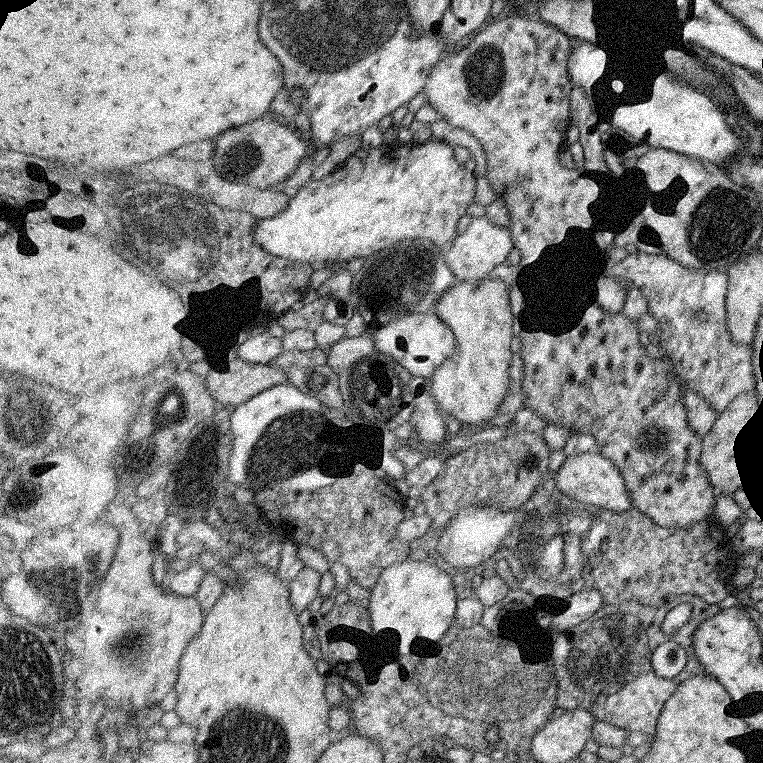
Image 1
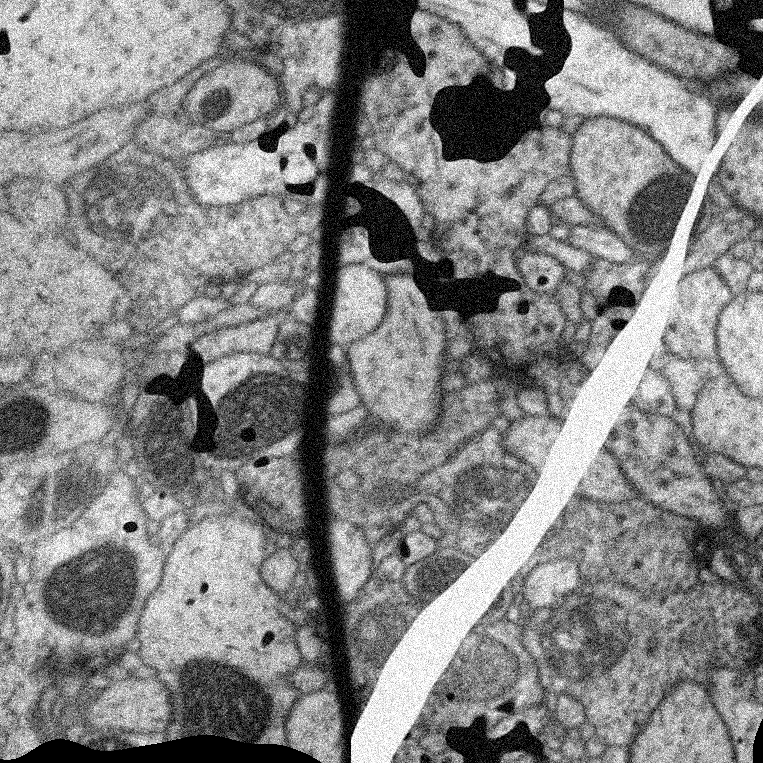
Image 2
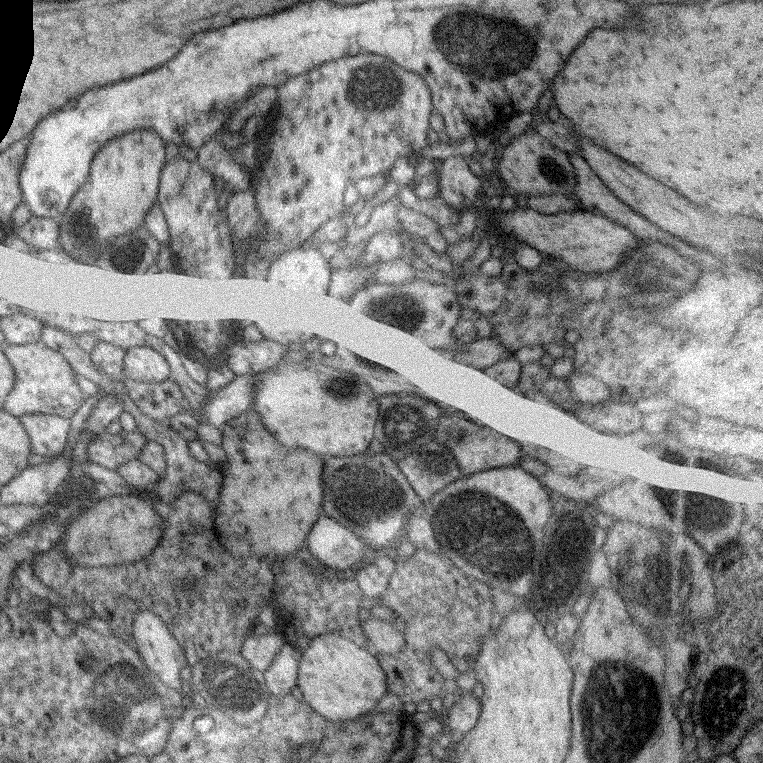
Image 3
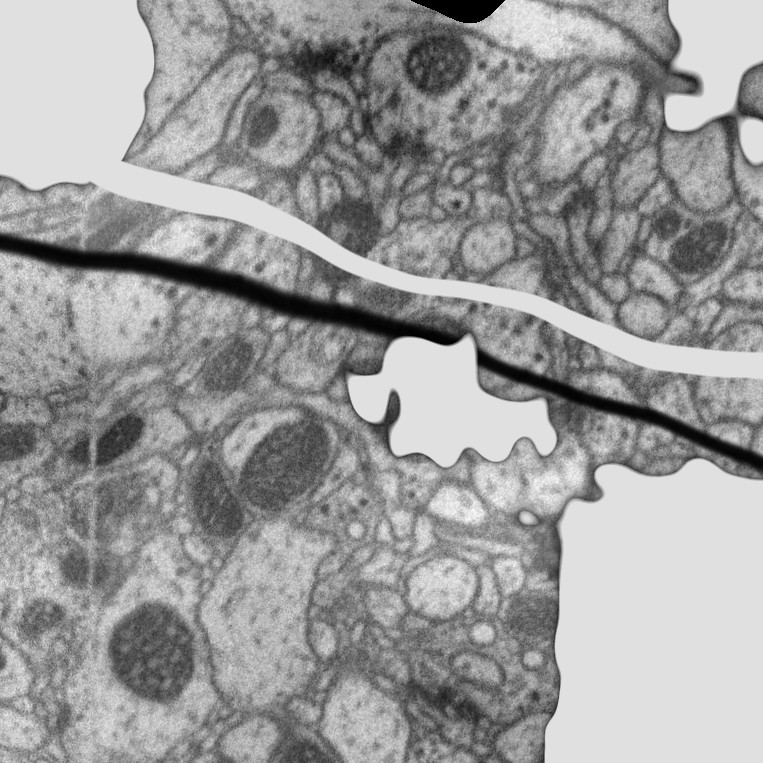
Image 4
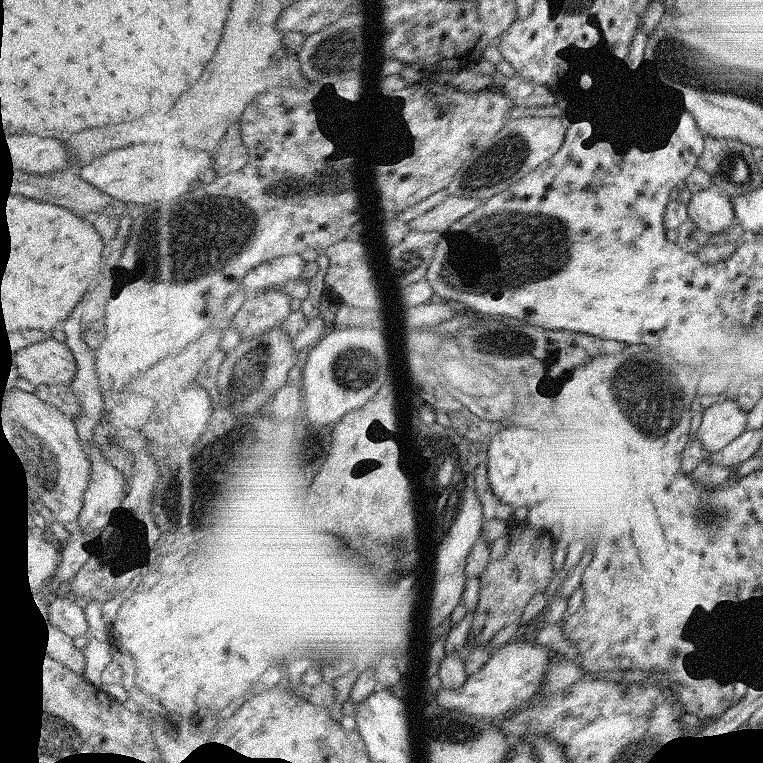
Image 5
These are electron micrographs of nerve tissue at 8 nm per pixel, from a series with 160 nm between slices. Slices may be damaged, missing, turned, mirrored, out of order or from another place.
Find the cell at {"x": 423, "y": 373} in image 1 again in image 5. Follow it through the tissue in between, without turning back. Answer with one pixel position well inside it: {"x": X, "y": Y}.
{"x": 566, "y": 249}

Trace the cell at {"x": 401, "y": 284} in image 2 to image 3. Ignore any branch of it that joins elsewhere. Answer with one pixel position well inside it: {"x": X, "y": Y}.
{"x": 272, "y": 491}

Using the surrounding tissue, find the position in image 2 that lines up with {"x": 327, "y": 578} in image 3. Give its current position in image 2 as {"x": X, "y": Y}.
{"x": 351, "y": 467}

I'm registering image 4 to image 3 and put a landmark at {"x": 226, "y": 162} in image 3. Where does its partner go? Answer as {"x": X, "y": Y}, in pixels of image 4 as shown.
{"x": 589, "y": 153}

